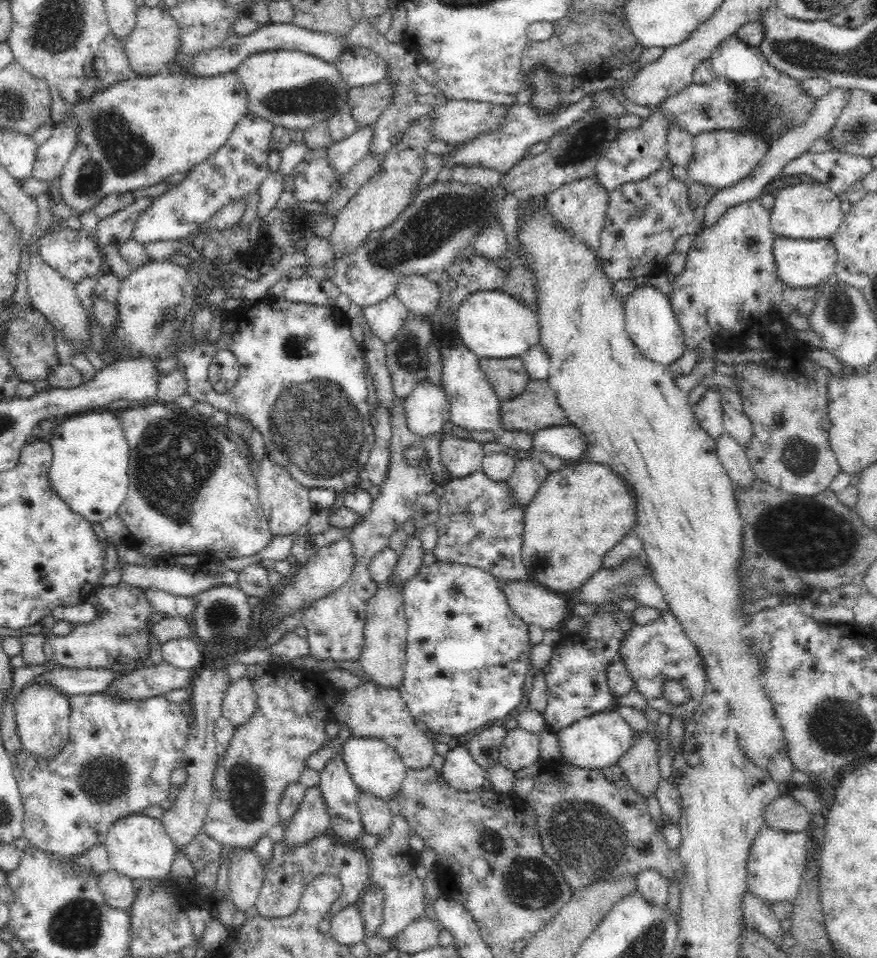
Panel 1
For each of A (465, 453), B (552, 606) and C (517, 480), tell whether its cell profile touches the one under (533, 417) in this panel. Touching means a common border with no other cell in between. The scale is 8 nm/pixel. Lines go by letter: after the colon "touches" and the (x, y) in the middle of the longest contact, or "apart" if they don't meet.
A: apart
B: apart
C: apart

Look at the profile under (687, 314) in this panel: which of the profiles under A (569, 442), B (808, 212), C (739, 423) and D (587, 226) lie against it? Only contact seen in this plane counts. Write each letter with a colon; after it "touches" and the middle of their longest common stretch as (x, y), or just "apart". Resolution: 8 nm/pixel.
A: apart
B: touches (770, 225)
C: apart
D: apart

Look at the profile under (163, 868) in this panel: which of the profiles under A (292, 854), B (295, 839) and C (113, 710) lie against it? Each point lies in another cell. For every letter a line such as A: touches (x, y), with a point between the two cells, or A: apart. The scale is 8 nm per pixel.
A: apart
B: apart
C: touches (115, 821)

